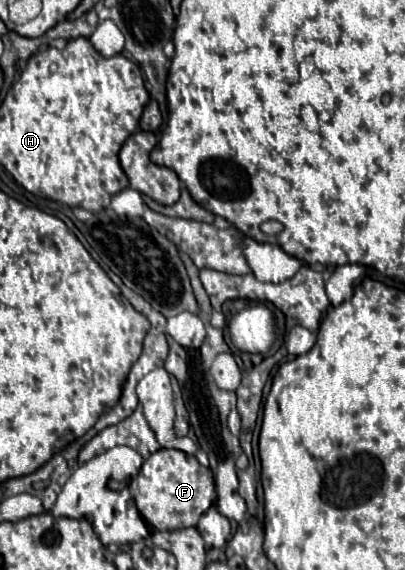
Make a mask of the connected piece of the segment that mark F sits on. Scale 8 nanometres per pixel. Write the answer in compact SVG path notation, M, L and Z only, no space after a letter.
M159 449L141 467L137 477L137 491L133 493L139 513L159 531L183 529L197 525L199 517L215 501L213 473L203 467L195 455L179 449Z

